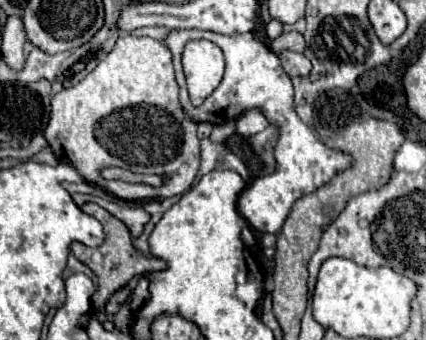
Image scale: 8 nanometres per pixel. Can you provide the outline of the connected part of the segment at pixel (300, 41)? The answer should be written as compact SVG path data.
M290 30L290 32L282 32L278 38L274 38L274 40L270 42L270 48L272 48L272 52L276 52L276 54L280 54L282 50L304 52L306 42L304 42L304 38L302 38L300 32Z

